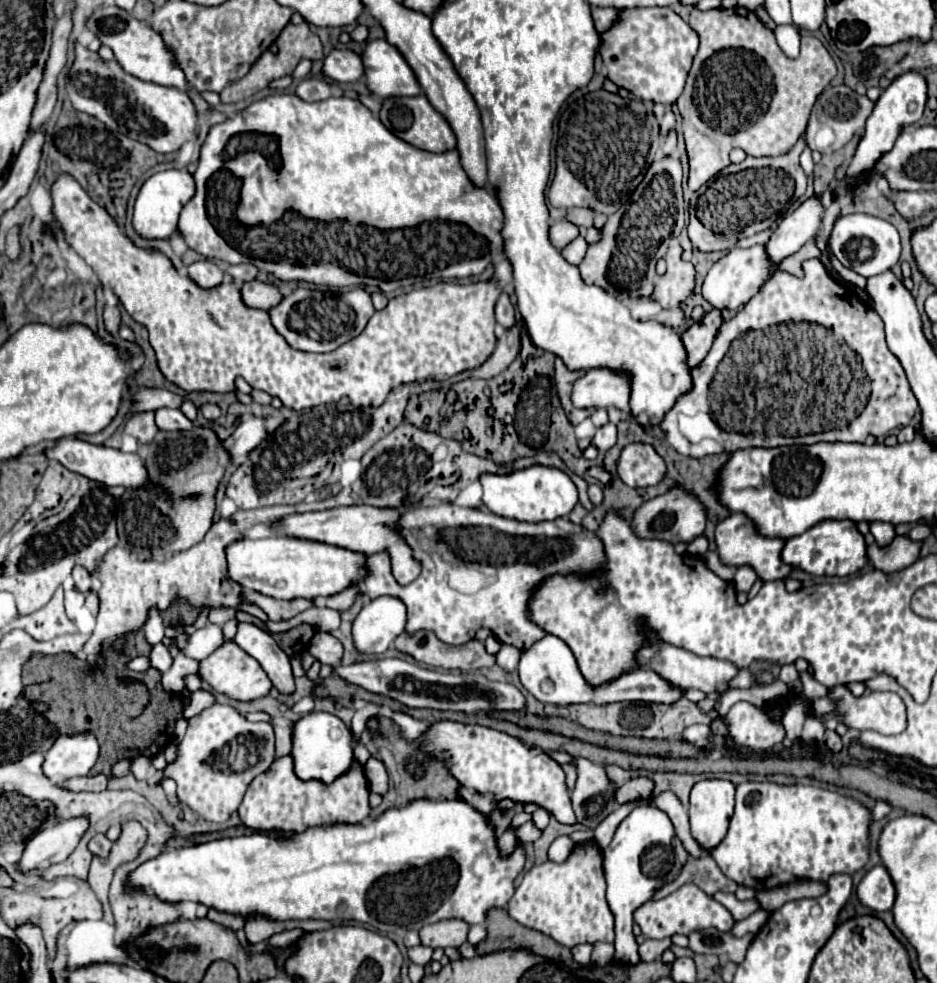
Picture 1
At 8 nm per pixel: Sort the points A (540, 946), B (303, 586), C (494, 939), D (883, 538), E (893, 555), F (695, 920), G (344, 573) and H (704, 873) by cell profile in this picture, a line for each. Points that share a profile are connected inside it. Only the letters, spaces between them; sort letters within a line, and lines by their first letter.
A C
B G
D
E
F
H

